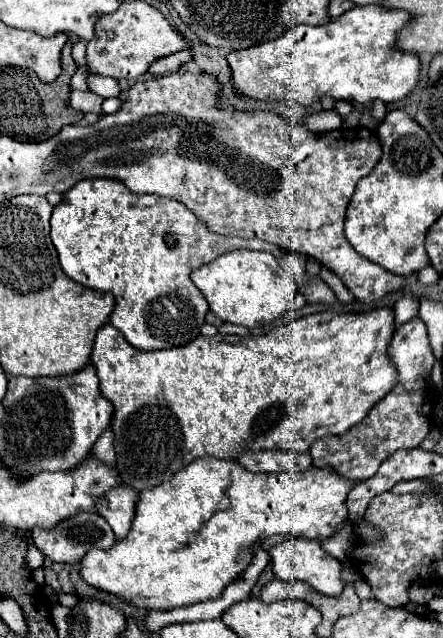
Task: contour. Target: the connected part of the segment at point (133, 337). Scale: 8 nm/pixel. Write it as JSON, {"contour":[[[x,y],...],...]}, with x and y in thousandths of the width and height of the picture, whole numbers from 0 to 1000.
{"contour":[[[190,281],[190,284],[176,284],[163,296],[153,296],[144,306],[140,306],[140,315],[122,324],[122,334],[117,334],[117,343],[113,343],[113,371],[117,371],[117,381],[131,393],[131,406],[135,406],[135,415],[144,422],[144,428],[167,437],[172,444],[185,444],[203,453],[230,453],[230,456],[248,456],[257,459],[257,469],[262,469],[262,478],[257,478],[257,487],[248,494],[248,506],[284,528],[284,534],[307,544],[307,547],[321,547],[321,550],[348,550],[348,547],[379,547],[379,544],[406,544],[406,541],[420,541],[424,534],[442,531],[451,525],[451,513],[460,509],[460,500],[465,500],[465,487],[470,487],[470,475],[465,469],[456,466],[456,459],[438,450],[438,444],[429,440],[429,428],[460,415],[460,412],[474,412],[479,406],[488,406],[492,400],[501,397],[515,397],[524,390],[591,390],[591,393],[609,393],[614,400],[632,403],[632,390],[614,381],[600,381],[600,378],[587,378],[587,375],[533,375],[533,371],[506,371],[506,368],[492,368],[492,365],[479,365],[470,362],[465,353],[456,353],[442,337],[429,334],[429,328],[397,315],[397,312],[379,312],[370,309],[370,318],[361,309],[352,306],[302,306],[284,296],[280,287],[271,284],[257,284],[257,281]]]}

